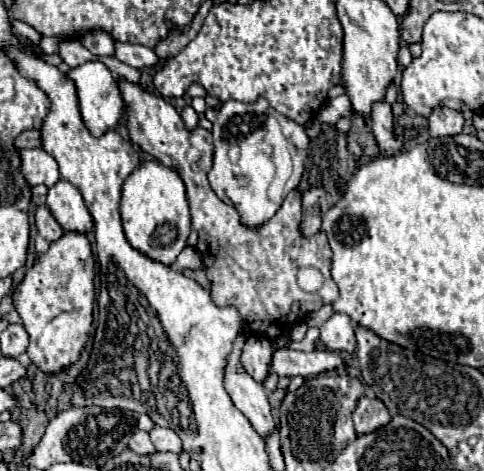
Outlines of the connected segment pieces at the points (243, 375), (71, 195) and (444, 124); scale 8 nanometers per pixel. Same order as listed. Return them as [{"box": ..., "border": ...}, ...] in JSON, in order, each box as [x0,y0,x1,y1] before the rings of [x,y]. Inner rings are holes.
[{"box":[224,332,276,436],"border":[[[240,332],[232,344],[232,352],[228,354],[226,370],[224,370],[226,372],[224,386],[234,406],[244,412],[244,416],[250,420],[254,430],[260,436],[266,436],[276,426],[276,422],[270,414],[270,404],[264,392],[264,386],[256,384],[256,380],[252,380],[252,376],[248,376],[244,368],[240,368],[240,352],[244,348],[246,338],[248,334]]]},{"box":[46,180,92,234],"border":[[[58,180],[54,186],[50,186],[46,204],[64,230],[76,230],[82,234],[92,230],[92,216],[84,206],[82,194],[70,182]]]},{"box":[430,106,464,136],"border":[[[446,106],[434,108],[430,118],[430,136],[454,136],[462,132],[464,126],[464,116],[458,110],[450,110]]]}]

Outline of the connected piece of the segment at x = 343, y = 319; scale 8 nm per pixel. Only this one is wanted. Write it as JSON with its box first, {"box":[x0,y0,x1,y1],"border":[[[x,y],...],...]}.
{"box":[320,314,356,352],"border":[[[334,314],[328,318],[320,328],[320,340],[328,350],[342,350],[342,352],[354,352],[356,350],[356,336],[354,326],[348,314]]]}

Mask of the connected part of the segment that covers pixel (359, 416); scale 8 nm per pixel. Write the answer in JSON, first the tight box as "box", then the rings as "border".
{"box":[354,396,390,436],"border":[[[366,396],[360,398],[354,410],[354,430],[358,436],[374,432],[390,422],[390,414],[380,400],[368,400]]]}

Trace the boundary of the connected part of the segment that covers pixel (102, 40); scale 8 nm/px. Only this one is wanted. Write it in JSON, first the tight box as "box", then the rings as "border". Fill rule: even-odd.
{"box":[80,30,114,56],"border":[[[104,30],[86,32],[80,38],[80,44],[84,48],[88,48],[94,56],[112,56],[114,54],[114,38]]]}

